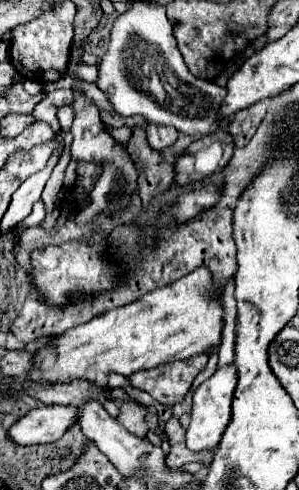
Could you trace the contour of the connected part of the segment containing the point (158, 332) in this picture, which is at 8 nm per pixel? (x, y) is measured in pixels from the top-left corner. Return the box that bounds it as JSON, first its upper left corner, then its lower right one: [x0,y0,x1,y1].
[25,269,225,381]

